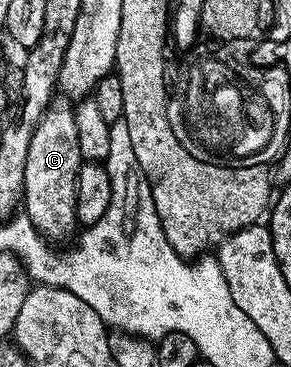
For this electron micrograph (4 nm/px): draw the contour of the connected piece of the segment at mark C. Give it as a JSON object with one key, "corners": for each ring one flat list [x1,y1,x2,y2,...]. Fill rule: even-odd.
{"corners":[[64,99,53,100,44,110,42,119,34,131,34,139,30,139,22,202,23,212,34,223,37,232,47,237,49,242,64,243,56,241,64,241,72,232,77,232,76,184,81,164,78,125,75,123,73,106]]}

